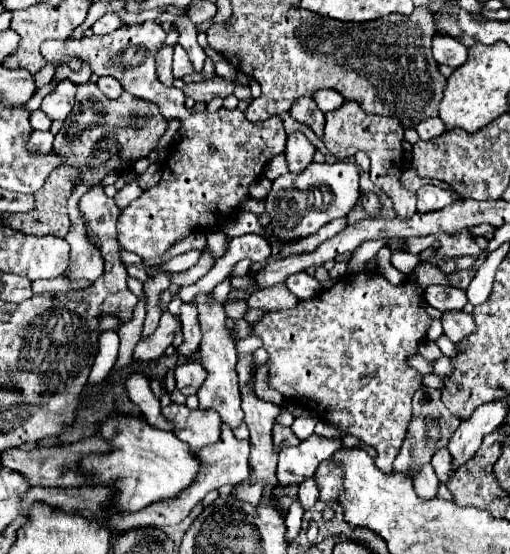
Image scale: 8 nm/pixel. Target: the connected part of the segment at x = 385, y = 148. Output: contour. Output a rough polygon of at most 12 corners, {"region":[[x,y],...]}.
{"region":[[352,100],[326,112],[324,144],[338,160],[366,152],[370,178],[396,216],[414,214],[402,186],[404,128]]}

